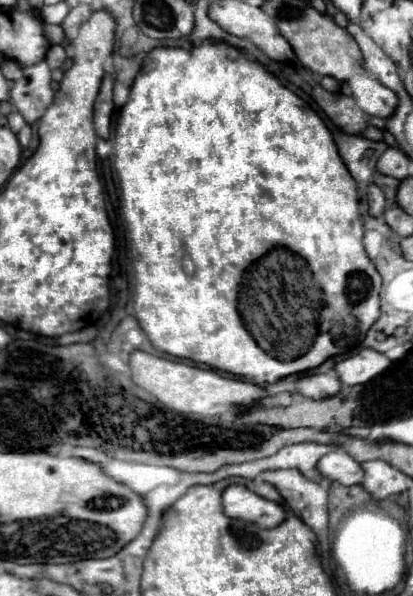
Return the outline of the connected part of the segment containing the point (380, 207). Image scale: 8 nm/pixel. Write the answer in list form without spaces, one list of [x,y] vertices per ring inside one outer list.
[[[378,185],[368,187],[368,203],[370,203],[370,215],[382,217],[386,211],[386,197]]]

